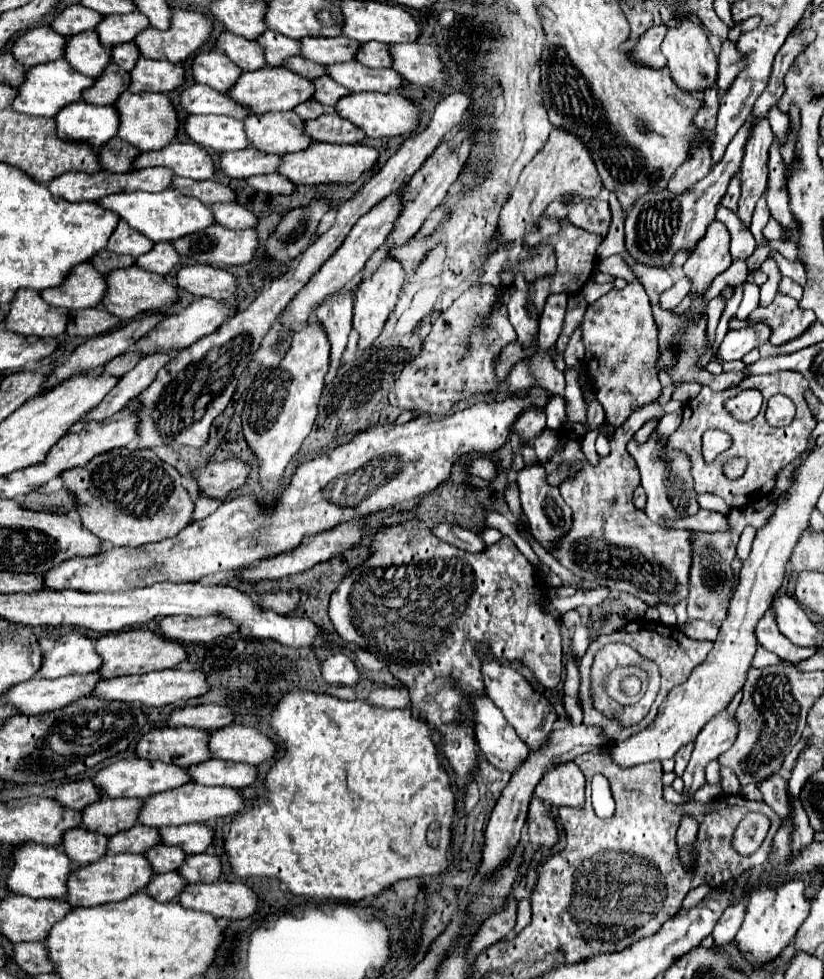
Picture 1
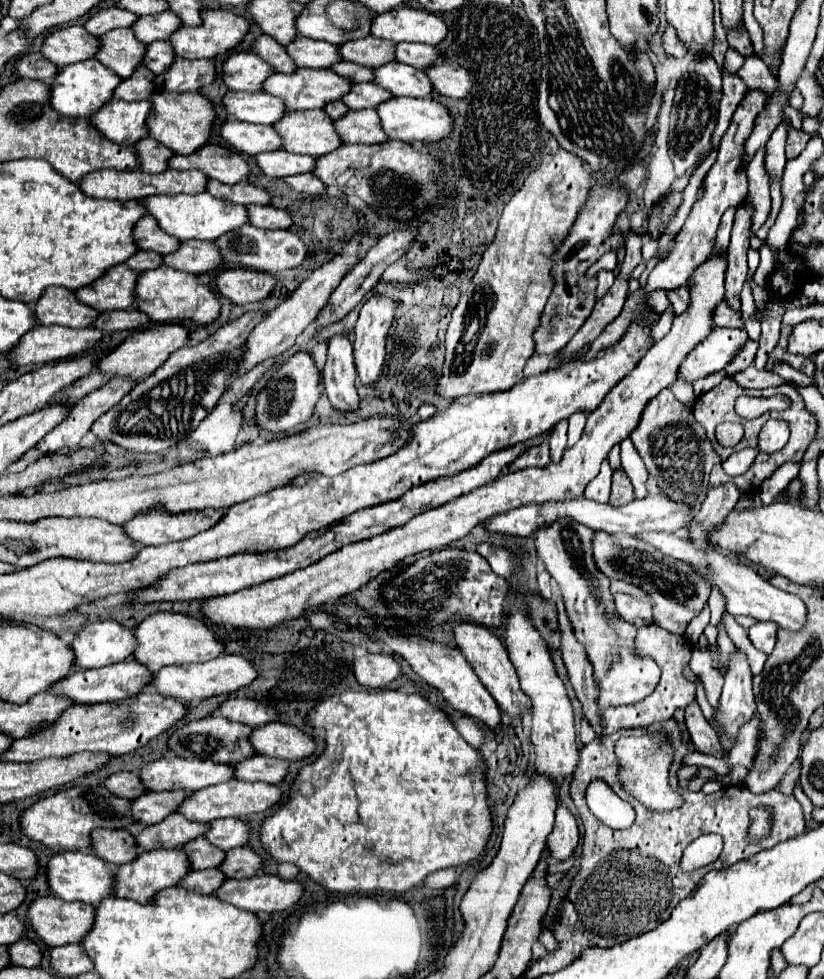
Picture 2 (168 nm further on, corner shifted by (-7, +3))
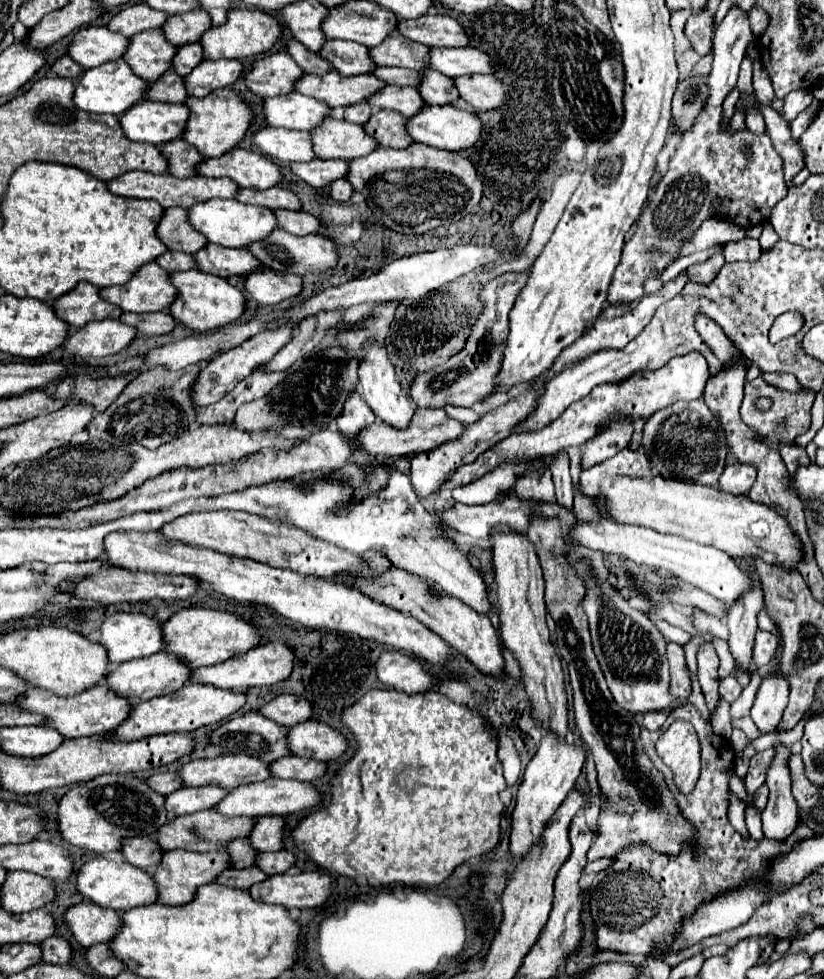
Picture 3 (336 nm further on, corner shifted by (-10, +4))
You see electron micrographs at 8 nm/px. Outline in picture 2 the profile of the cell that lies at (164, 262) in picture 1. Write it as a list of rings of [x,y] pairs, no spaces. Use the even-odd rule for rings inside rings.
[[[193,240],[193,242],[181,242],[177,252],[163,256],[163,264],[191,274],[203,274],[223,264],[223,260],[217,254],[217,248],[213,246],[213,242]]]

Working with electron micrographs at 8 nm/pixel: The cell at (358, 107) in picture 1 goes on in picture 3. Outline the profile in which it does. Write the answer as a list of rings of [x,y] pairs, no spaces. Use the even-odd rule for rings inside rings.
[[[426,105],[418,117],[408,119],[408,131],[416,143],[424,143],[446,151],[462,151],[476,145],[476,141],[482,135],[482,121],[474,111],[468,109],[458,109],[454,105]]]

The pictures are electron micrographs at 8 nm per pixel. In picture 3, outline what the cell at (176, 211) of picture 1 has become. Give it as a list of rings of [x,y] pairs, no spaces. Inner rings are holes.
[[[212,199],[200,205],[190,207],[190,221],[192,225],[208,237],[210,243],[222,245],[222,247],[248,247],[250,243],[264,241],[272,231],[278,229],[278,221],[274,211],[264,209],[264,207],[254,207],[254,205],[244,205],[236,199]]]

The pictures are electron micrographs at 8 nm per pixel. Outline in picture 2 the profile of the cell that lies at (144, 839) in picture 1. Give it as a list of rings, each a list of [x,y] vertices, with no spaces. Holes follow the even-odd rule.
[[[169,814],[165,820],[145,826],[135,838],[139,850],[157,850],[157,848],[181,848],[185,842],[201,836],[207,830],[207,824],[191,822],[181,814]]]

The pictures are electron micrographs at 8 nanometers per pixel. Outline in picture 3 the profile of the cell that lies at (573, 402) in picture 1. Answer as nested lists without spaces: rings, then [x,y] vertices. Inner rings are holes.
[[[630,449],[584,469],[578,479],[578,489],[590,501],[602,497],[608,519],[650,527],[658,533],[678,535],[700,545],[712,545],[734,559],[762,557],[776,565],[796,567],[796,561],[800,561],[802,555],[798,537],[788,529],[788,523],[778,513],[772,513],[772,509],[752,503],[746,495],[724,493],[718,487],[686,483],[672,477],[666,479],[650,469],[644,455]]]

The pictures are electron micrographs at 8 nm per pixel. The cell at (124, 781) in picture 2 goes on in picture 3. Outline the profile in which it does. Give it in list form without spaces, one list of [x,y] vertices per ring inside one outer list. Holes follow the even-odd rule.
[[[158,773],[148,779],[148,785],[152,785],[152,789],[156,789],[158,793],[170,795],[182,787],[182,779],[178,773]]]

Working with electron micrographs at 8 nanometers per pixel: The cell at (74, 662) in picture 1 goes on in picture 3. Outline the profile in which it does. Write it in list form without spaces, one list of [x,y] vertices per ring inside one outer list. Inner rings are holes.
[[[116,613],[104,621],[100,643],[106,645],[110,663],[124,663],[124,661],[132,661],[132,659],[142,659],[142,657],[154,655],[164,649],[162,625],[154,617],[148,617],[146,613]]]

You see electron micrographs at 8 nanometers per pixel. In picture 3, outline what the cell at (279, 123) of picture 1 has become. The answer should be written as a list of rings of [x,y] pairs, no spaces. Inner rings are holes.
[[[344,119],[328,121],[328,125],[320,125],[316,133],[312,133],[316,155],[320,159],[358,159],[372,153],[378,143],[372,135],[364,131],[364,127],[348,123]]]

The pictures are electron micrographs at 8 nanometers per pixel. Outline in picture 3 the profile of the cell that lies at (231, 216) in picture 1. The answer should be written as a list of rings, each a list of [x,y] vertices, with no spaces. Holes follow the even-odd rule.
[[[274,211],[280,217],[280,227],[292,235],[310,235],[320,231],[320,221],[304,211]]]

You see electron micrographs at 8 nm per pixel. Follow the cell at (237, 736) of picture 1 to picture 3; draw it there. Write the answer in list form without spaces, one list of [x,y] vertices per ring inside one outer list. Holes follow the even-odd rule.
[[[306,721],[288,731],[288,747],[292,755],[312,757],[318,761],[340,759],[346,749],[346,737],[334,727],[320,721]]]

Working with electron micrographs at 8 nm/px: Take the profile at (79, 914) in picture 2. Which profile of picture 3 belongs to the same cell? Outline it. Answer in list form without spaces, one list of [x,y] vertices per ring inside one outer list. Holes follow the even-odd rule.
[[[86,901],[70,907],[64,917],[72,929],[72,935],[82,947],[110,943],[112,937],[118,935],[118,929],[122,925],[122,917],[118,911]]]

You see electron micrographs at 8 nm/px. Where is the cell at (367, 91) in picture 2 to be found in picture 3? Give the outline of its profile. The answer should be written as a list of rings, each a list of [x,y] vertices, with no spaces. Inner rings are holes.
[[[388,85],[384,93],[376,93],[376,97],[370,97],[368,103],[376,109],[394,109],[400,111],[404,117],[414,117],[424,109],[424,99],[422,95],[412,89],[412,87],[398,87],[398,85]]]

